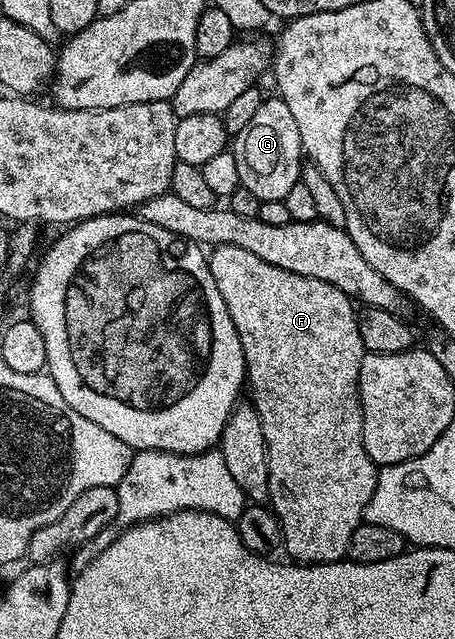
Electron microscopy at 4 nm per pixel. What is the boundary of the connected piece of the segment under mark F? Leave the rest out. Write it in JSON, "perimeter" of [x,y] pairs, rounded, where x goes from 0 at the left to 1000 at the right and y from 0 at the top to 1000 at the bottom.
{"perimeter":[[[479,383],[457,397],[459,423],[473,437],[473,449],[481,449],[481,462],[490,462],[490,474],[499,474],[499,487],[508,493],[508,505],[516,505],[516,518],[530,532],[534,543],[534,556],[538,557],[538,581],[543,585],[545,613],[556,613],[552,631],[565,638],[565,648],[574,657],[578,668],[578,687],[587,693],[587,718],[591,720],[591,781],[589,789],[607,803],[613,818],[618,820],[618,845],[622,848],[624,864],[635,864],[646,879],[653,881],[712,881],[719,878],[752,876],[765,867],[767,851],[771,850],[771,837],[787,825],[798,820],[802,795],[815,781],[815,775],[829,761],[829,743],[833,731],[815,718],[815,712],[807,712],[807,700],[798,700],[798,656],[793,654],[793,620],[789,618],[789,574],[798,568],[804,549],[798,543],[798,531],[789,524],[789,490],[780,482],[778,473],[754,455],[745,455],[745,449],[727,449],[727,443],[710,443],[710,437],[684,437],[675,430],[648,430],[648,424],[622,424],[622,418],[604,418],[604,412],[587,412],[587,405],[569,405],[569,399],[552,399],[552,393],[534,393],[534,387],[516,387],[514,383]]]}

